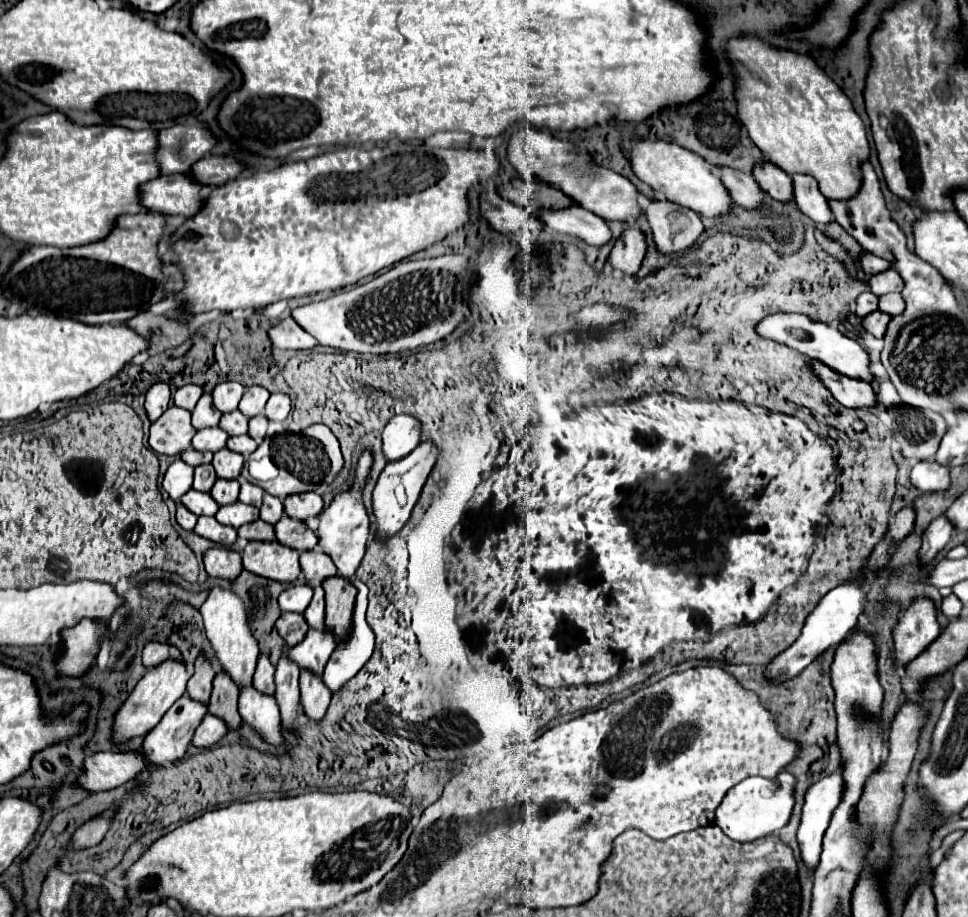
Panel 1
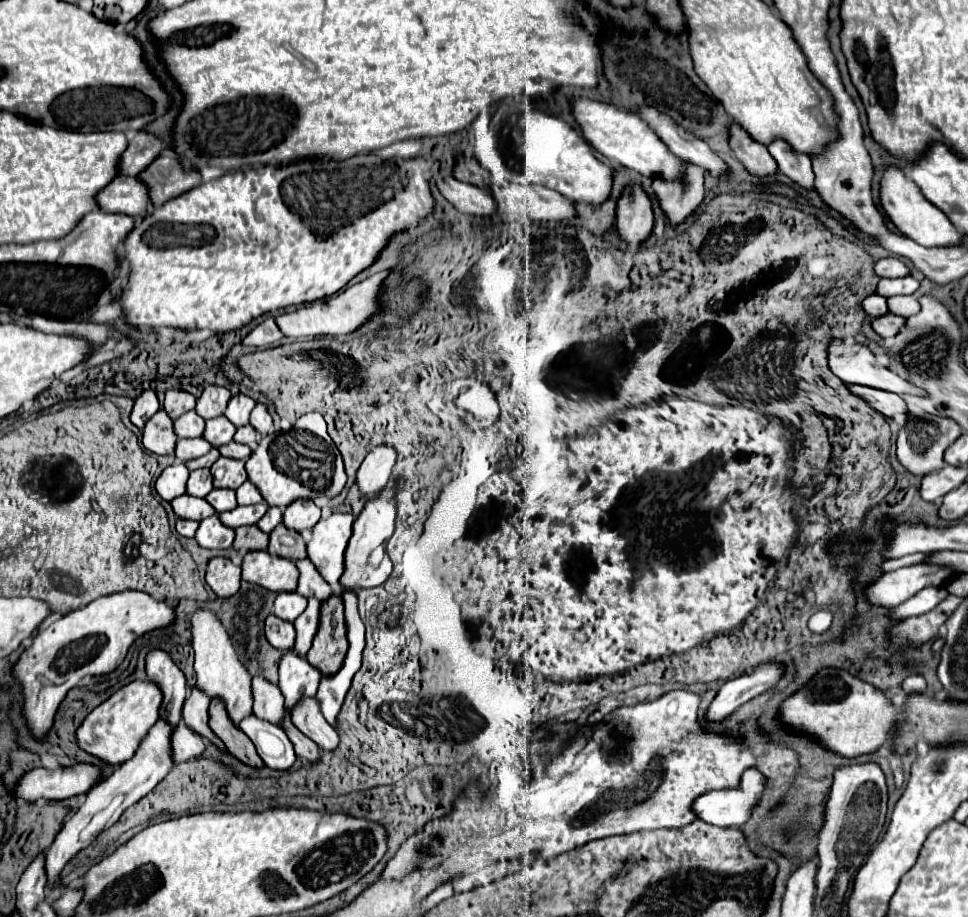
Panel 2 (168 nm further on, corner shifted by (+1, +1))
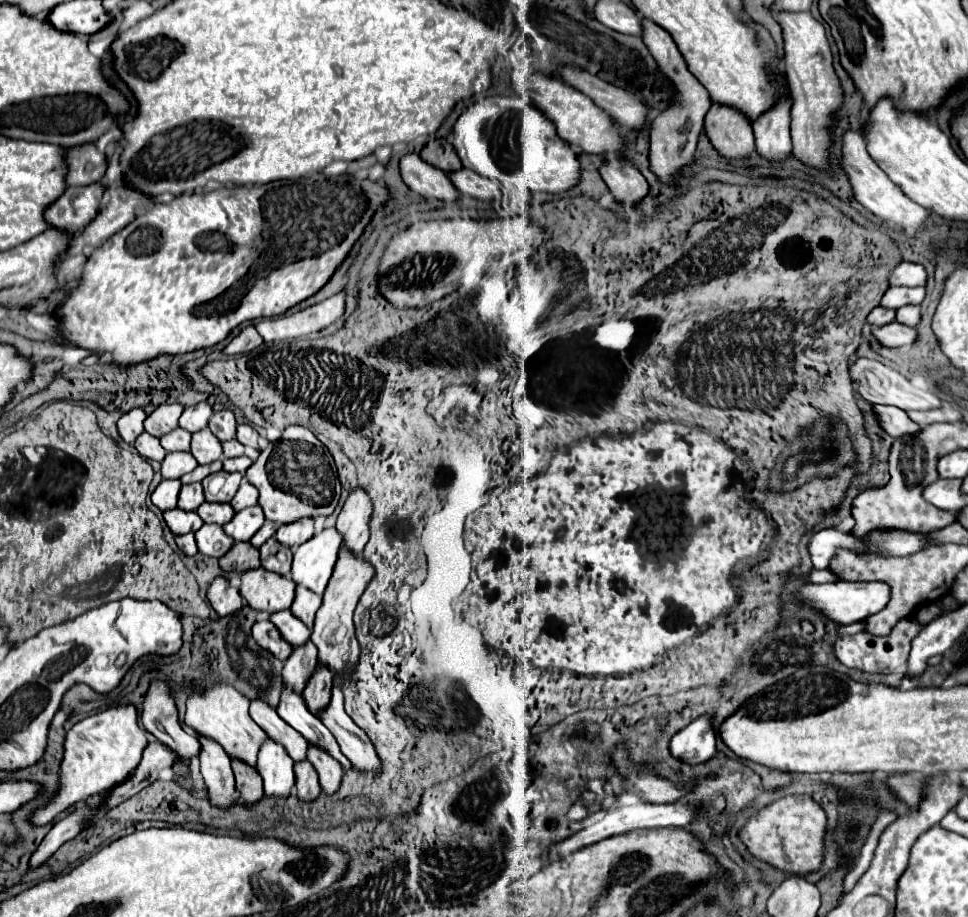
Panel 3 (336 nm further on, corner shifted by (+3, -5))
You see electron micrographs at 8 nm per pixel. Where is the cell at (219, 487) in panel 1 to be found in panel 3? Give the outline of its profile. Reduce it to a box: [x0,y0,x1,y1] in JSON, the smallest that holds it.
[197,502,235,524]

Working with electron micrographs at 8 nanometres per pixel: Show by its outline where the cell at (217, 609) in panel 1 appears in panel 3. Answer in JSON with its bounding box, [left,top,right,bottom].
[183,684,267,768]

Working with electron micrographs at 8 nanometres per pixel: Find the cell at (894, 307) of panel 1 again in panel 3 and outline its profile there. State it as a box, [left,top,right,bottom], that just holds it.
[895,306,921,326]

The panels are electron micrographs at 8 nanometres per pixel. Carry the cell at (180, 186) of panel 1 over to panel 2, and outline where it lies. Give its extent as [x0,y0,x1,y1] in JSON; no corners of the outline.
[101,176,149,218]

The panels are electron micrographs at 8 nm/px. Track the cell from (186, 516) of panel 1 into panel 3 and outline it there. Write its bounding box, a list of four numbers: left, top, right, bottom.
[175,534,197,556]

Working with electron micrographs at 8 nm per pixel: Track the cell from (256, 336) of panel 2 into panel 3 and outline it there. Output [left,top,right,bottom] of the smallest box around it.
[225,326,263,354]

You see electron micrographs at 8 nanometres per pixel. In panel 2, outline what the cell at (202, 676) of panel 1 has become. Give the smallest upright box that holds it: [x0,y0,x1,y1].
[183,686,225,750]

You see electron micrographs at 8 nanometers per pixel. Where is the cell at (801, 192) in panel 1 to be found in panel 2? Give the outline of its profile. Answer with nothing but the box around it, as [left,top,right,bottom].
[767,140,815,190]

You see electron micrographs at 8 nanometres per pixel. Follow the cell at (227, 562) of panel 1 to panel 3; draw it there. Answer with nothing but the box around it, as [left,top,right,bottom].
[207,578,243,616]

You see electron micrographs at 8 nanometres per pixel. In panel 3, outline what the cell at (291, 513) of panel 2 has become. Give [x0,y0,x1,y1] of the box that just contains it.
[275,518,313,548]

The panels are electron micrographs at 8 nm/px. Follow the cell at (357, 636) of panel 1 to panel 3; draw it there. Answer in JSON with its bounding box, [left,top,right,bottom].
[319,678,383,774]

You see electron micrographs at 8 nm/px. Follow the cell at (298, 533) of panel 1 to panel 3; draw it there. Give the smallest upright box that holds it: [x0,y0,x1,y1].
[261,538,291,578]

